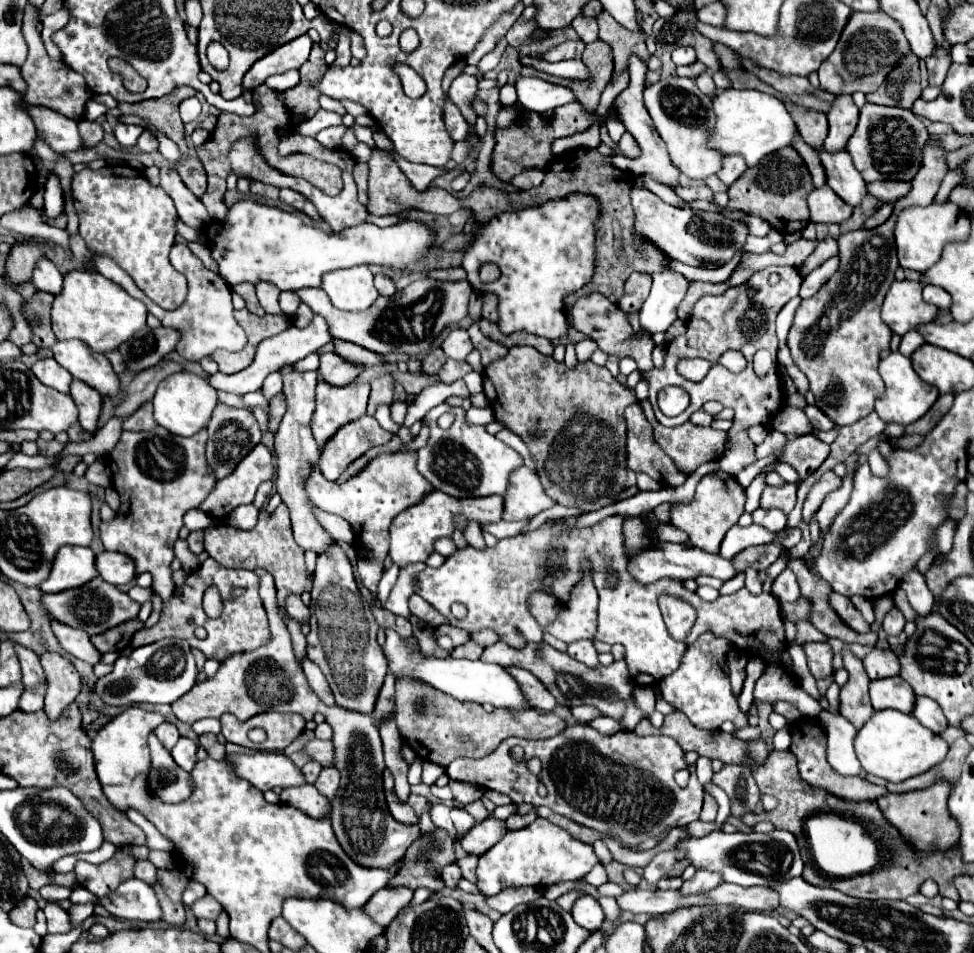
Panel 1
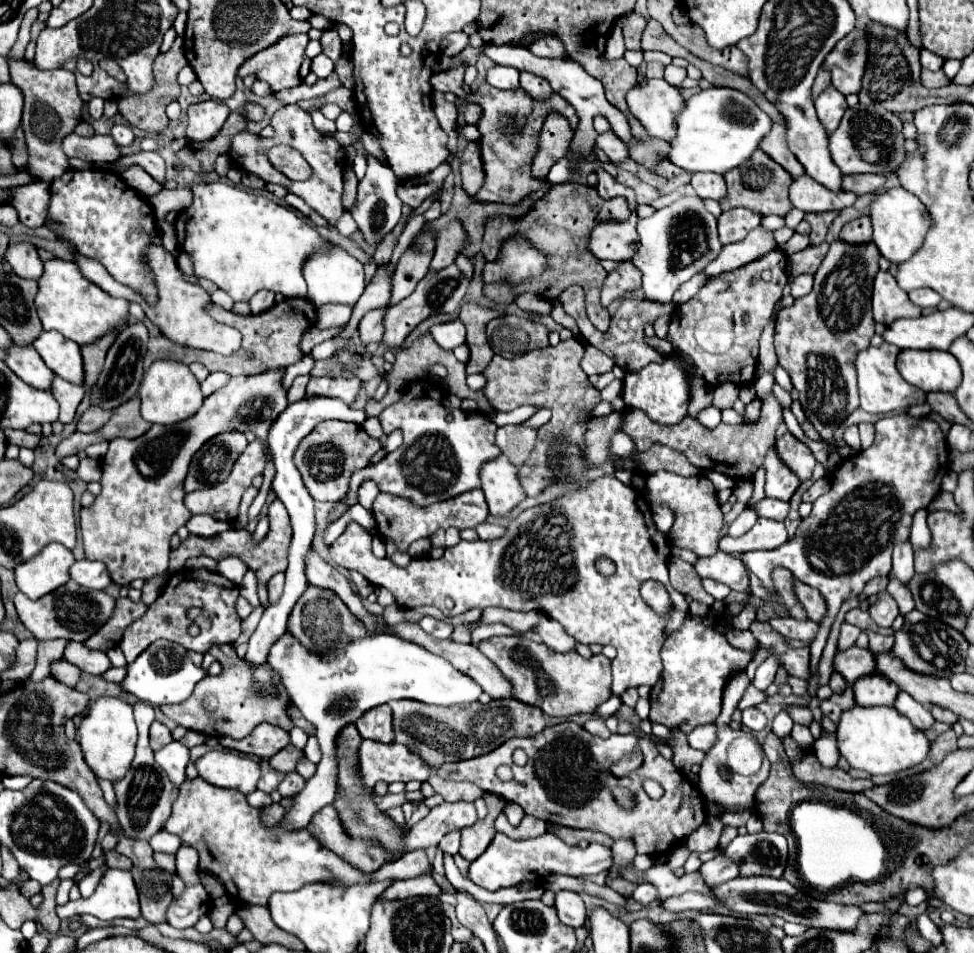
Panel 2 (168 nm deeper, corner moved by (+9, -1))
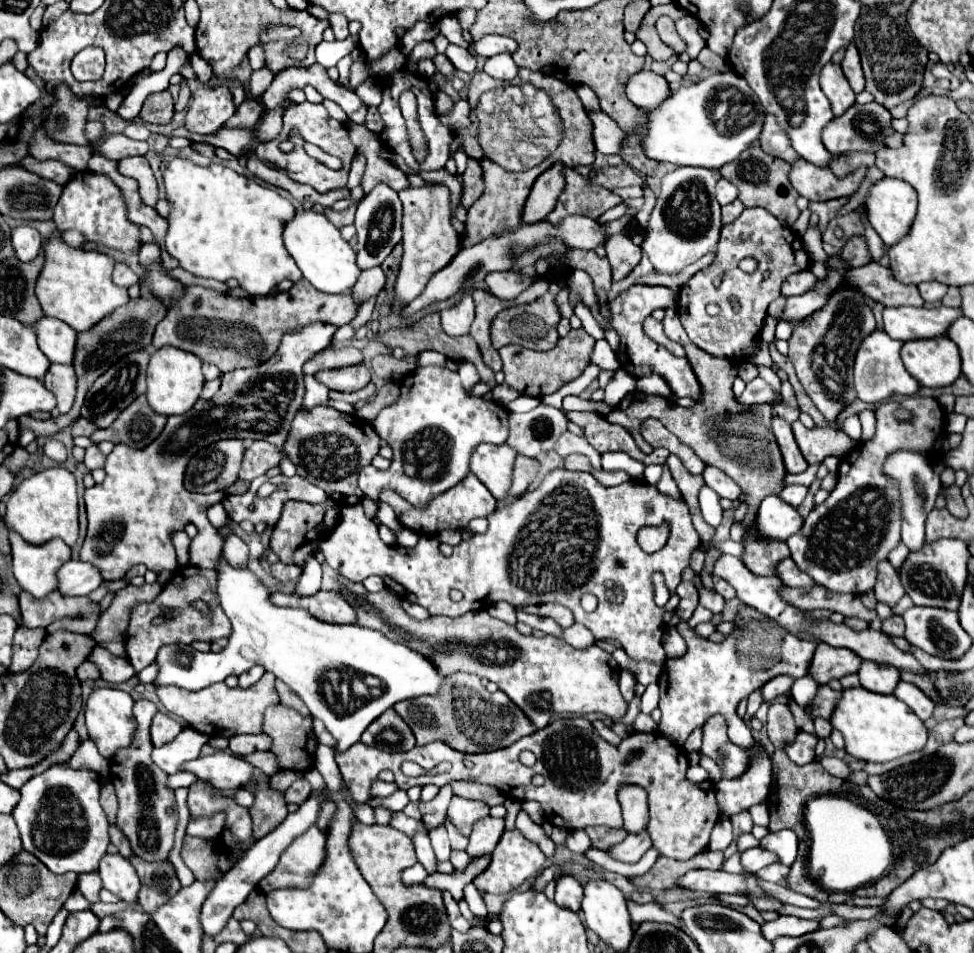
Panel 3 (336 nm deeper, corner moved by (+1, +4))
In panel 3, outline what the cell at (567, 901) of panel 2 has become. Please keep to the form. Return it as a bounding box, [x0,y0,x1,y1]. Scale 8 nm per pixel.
[555,876,583,912]

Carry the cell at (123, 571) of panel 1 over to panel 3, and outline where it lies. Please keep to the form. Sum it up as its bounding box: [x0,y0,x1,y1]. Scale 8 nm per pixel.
[57,560,101,596]

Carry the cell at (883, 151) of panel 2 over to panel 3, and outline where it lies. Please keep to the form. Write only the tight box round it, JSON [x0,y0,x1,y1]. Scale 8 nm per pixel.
[823,102,893,156]

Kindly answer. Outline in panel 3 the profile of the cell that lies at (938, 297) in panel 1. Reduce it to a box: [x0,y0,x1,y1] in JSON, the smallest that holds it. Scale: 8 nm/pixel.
[919,282,947,302]

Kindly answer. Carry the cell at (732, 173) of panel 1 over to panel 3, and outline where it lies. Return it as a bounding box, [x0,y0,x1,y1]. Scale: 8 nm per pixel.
[715,178,737,206]

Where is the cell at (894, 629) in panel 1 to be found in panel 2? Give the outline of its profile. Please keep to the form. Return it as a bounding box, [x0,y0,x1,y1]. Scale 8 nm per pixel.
[869,591,899,627]

